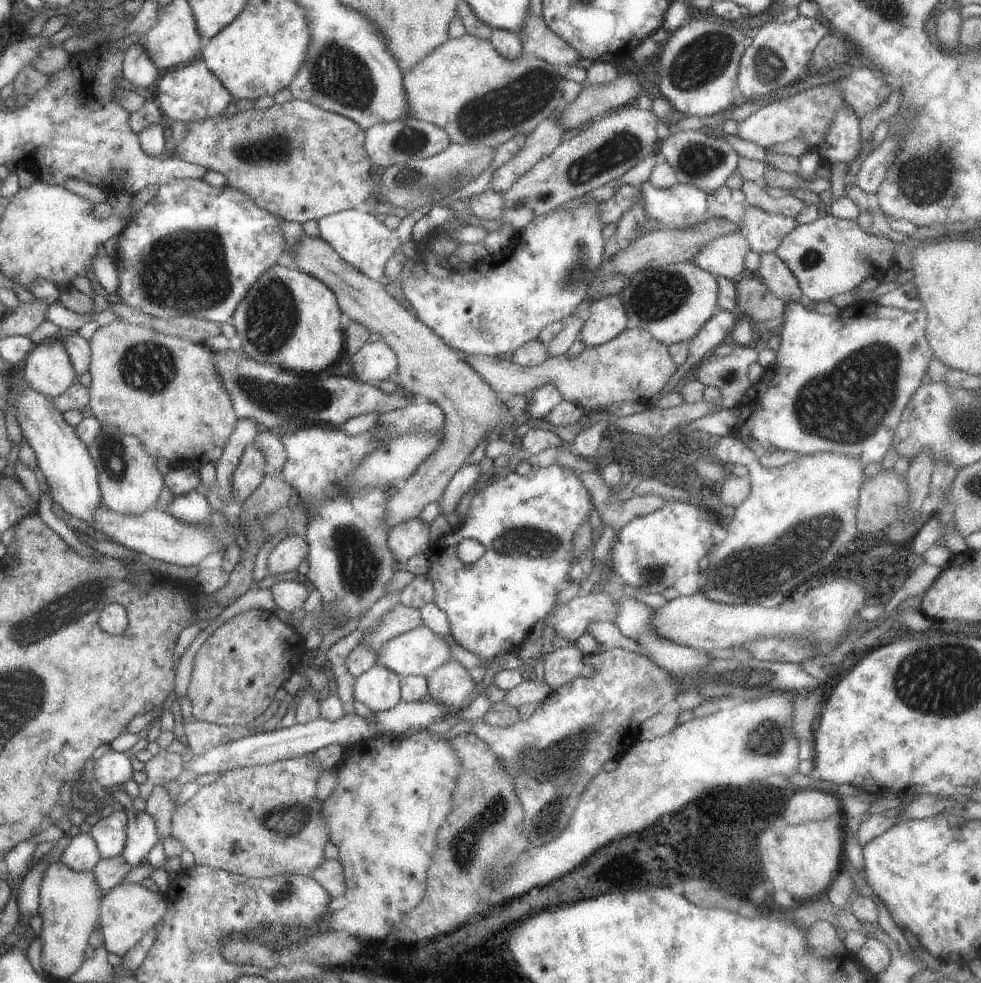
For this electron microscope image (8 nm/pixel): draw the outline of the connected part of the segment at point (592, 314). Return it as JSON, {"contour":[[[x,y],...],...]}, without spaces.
{"contour":[[[617,294],[593,301],[588,311],[589,316],[576,338],[585,347],[599,346],[627,327],[627,317]]]}

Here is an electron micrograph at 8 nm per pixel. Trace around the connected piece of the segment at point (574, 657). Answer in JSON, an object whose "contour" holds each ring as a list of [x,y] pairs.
{"contour":[[[569,641],[562,648],[554,648],[543,658],[544,681],[551,690],[571,682],[575,676],[585,676],[589,670],[583,662],[583,652]]]}

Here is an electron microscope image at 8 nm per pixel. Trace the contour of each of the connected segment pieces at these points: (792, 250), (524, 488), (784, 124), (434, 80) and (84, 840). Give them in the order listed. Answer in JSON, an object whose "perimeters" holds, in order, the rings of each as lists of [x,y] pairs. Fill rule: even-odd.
{"perimeters":[[[[827,214],[826,216],[819,215],[819,218],[811,222],[795,226],[783,236],[773,252],[795,277],[803,301],[808,305],[849,292],[867,278],[875,278],[879,281],[885,272],[894,269],[893,250],[895,246],[897,244],[893,240],[881,234],[871,234],[871,232],[861,230],[855,219],[841,219]]],[[[531,465],[525,474],[510,472],[473,494],[465,522],[439,537],[426,552],[429,566],[425,575],[433,584],[432,602],[445,614],[450,635],[463,650],[485,662],[501,652],[519,648],[533,625],[547,616],[556,599],[558,583],[570,581],[571,569],[577,564],[572,550],[573,534],[577,532],[577,526],[589,518],[592,509],[587,488],[577,476],[567,474],[557,465]],[[463,538],[477,540],[484,546],[484,553],[469,565],[464,565],[456,557],[455,548]]],[[[824,83],[771,102],[751,112],[747,118],[743,118],[741,122],[736,122],[735,136],[762,146],[764,149],[772,144],[780,144],[799,138],[799,140],[804,141],[806,150],[811,151],[817,148],[821,138],[825,136],[835,108],[839,108],[843,104],[847,106],[847,102],[841,98],[841,92],[837,92],[837,86]]],[[[464,34],[456,38],[445,40],[441,46],[437,46],[435,50],[431,50],[425,58],[421,58],[421,62],[417,62],[417,66],[413,66],[403,72],[401,75],[401,86],[405,90],[405,100],[407,100],[407,106],[409,106],[409,116],[412,119],[425,121],[439,128],[442,128],[447,134],[447,138],[450,143],[453,144],[467,144],[467,142],[478,142],[483,139],[487,139],[491,143],[491,148],[496,148],[500,144],[507,142],[509,138],[513,138],[516,135],[529,134],[541,120],[545,120],[555,109],[557,109],[563,102],[561,98],[561,91],[564,86],[565,80],[563,80],[564,70],[559,66],[553,66],[541,58],[537,58],[534,55],[519,54],[519,58],[503,58],[501,54],[497,54],[497,50],[491,46],[491,43],[483,38],[475,38],[471,34]]],[[[82,828],[77,834],[68,838],[67,846],[63,849],[59,863],[77,872],[89,872],[100,859],[97,846],[89,836],[87,828]]]]}

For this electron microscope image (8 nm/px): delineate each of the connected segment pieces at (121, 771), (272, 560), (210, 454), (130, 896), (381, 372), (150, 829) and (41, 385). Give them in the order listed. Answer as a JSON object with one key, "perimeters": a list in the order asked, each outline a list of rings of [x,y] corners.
{"perimeters":[[[[109,749],[108,752],[94,760],[92,765],[92,778],[102,786],[103,790],[111,790],[132,779],[133,770],[130,758],[125,756],[123,752]]],[[[303,535],[285,536],[269,550],[265,560],[265,570],[267,570],[265,574],[275,576],[296,570],[297,566],[305,560],[307,551],[307,542]]],[[[121,321],[97,327],[88,339],[88,347],[90,384],[86,405],[91,410],[91,416],[103,428],[115,428],[125,436],[134,436],[149,458],[155,461],[165,458],[173,467],[187,466],[198,470],[205,462],[217,462],[238,418],[229,396],[221,388],[211,350],[203,349],[199,343],[193,344],[183,338],[153,332],[143,325]]],[[[121,882],[109,892],[105,892],[99,903],[99,932],[103,936],[103,946],[109,954],[124,955],[143,938],[143,934],[160,922],[165,914],[164,898],[160,892],[143,888],[139,883]]],[[[381,339],[365,342],[352,355],[344,358],[349,360],[353,374],[362,383],[388,383],[389,376],[397,368],[396,354]]],[[[145,811],[129,814],[126,822],[126,839],[120,854],[125,862],[129,862],[130,868],[135,868],[141,860],[145,860],[147,852],[157,842],[159,835],[155,820]]],[[[58,337],[31,344],[23,362],[23,379],[33,392],[55,398],[73,384],[74,370]]]]}

